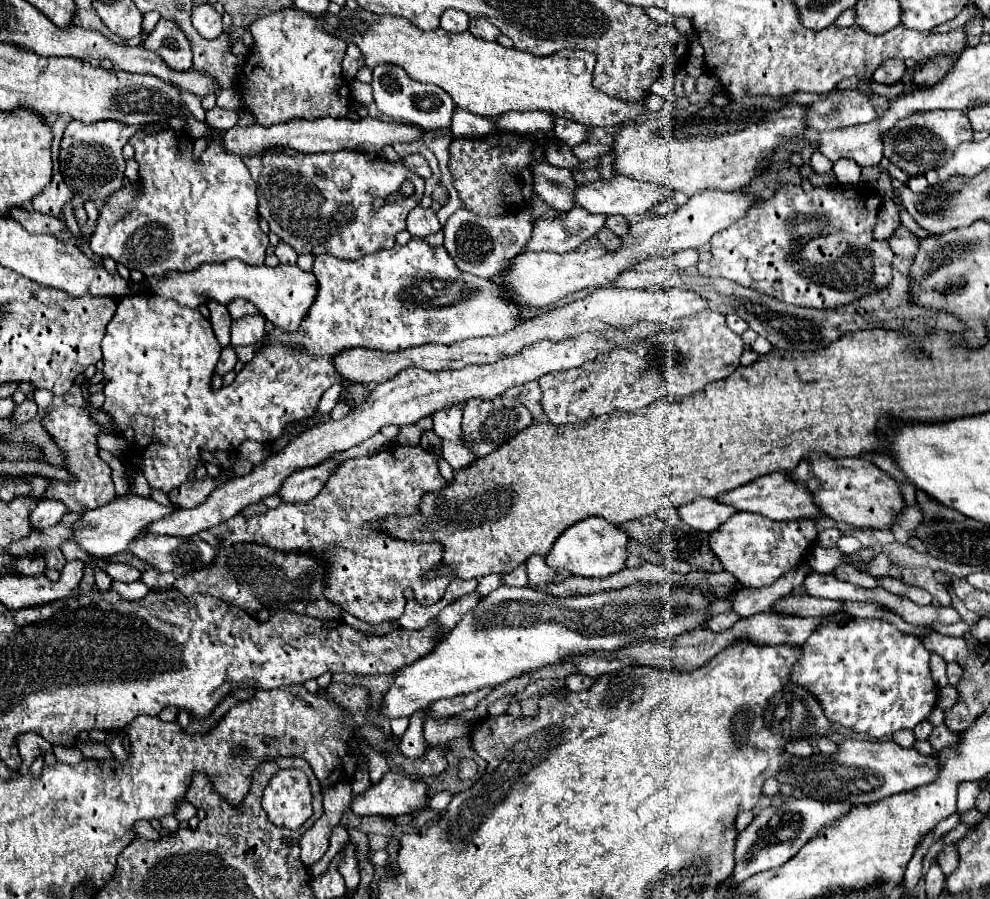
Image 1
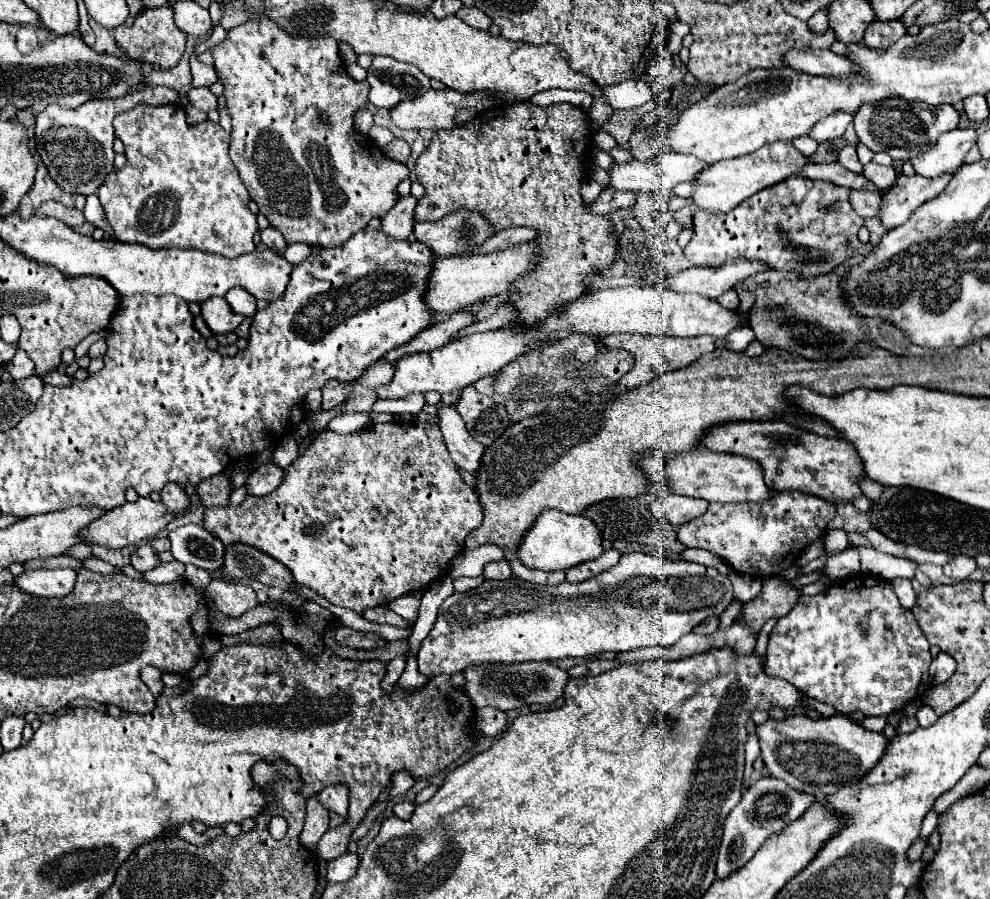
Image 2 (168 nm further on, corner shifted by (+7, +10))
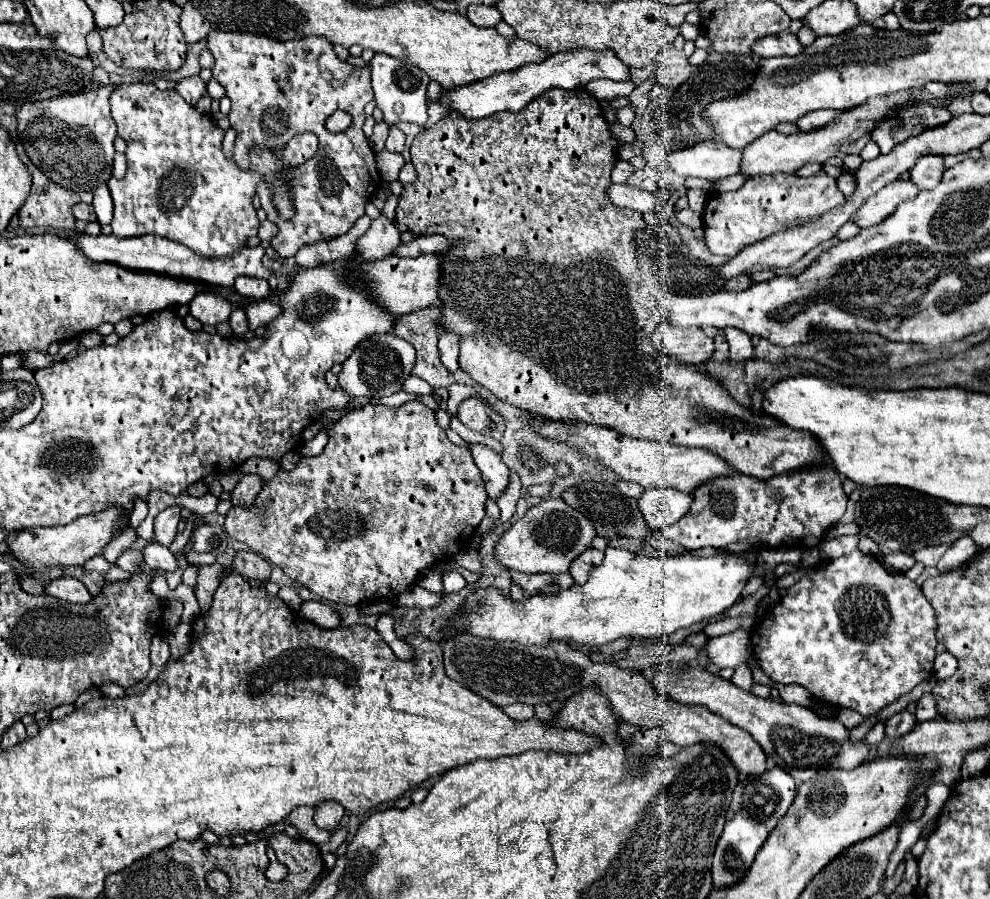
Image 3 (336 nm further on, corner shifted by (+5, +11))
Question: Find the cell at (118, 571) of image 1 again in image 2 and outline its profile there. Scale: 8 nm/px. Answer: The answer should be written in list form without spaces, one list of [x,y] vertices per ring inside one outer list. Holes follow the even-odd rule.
[[[143,545],[143,547],[137,547],[133,549],[133,555],[131,555],[131,565],[137,569],[137,571],[151,571],[155,569],[157,565],[161,563],[159,555],[153,551],[151,545]]]

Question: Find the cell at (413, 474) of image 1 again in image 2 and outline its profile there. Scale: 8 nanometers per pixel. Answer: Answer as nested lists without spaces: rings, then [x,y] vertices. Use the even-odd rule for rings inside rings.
[[[373,423],[365,429],[359,429],[349,435],[341,435],[335,431],[321,431],[321,435],[313,441],[313,445],[305,451],[305,455],[297,457],[283,471],[283,481],[273,493],[269,493],[265,497],[249,495],[237,507],[207,507],[205,529],[209,529],[213,535],[217,535],[225,545],[245,543],[245,545],[251,545],[251,547],[271,555],[273,559],[283,563],[293,573],[293,579],[297,583],[311,587],[317,595],[325,597],[329,603],[333,603],[337,607],[345,607],[345,609],[351,609],[351,611],[363,615],[363,611],[367,607],[389,605],[393,599],[407,595],[407,593],[423,591],[423,589],[427,589],[427,585],[431,581],[443,577],[449,569],[451,559],[461,549],[465,537],[473,529],[477,529],[481,525],[481,521],[483,521],[483,509],[477,499],[477,493],[463,483],[457,463],[449,457],[449,451],[445,447],[439,425],[435,425],[435,423],[433,425],[431,423]]]

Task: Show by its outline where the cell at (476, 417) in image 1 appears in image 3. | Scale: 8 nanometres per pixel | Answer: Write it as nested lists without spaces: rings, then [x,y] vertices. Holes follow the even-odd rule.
[[[467,398],[465,402],[461,402],[457,416],[467,428],[479,434],[487,434],[495,440],[501,440],[505,432],[503,416],[495,412],[491,406],[487,406],[481,398]]]

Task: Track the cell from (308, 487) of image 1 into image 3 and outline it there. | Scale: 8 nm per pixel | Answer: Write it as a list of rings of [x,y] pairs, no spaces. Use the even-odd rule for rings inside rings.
[[[245,474],[241,482],[235,486],[231,502],[233,506],[252,506],[255,496],[263,490],[263,478],[257,474]]]

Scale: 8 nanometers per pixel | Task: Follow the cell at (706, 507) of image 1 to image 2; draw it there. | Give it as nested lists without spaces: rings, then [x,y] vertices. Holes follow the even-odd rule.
[[[673,493],[665,495],[665,497],[657,497],[653,503],[647,505],[647,509],[661,521],[661,523],[669,523],[675,529],[699,515],[705,513],[707,509],[707,501],[701,499],[691,499],[691,497],[673,497]]]

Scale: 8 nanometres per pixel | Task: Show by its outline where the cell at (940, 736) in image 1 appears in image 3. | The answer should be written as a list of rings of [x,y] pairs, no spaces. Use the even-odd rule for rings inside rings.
[[[925,694],[925,696],[917,702],[917,712],[915,712],[915,716],[917,716],[919,722],[923,722],[923,720],[933,720],[933,718],[939,716],[933,694]]]

